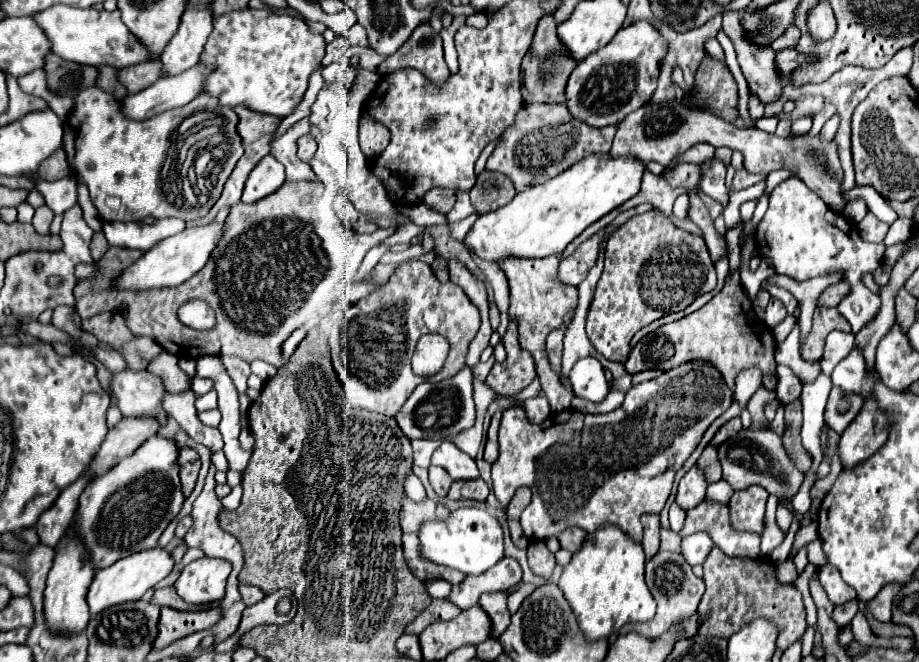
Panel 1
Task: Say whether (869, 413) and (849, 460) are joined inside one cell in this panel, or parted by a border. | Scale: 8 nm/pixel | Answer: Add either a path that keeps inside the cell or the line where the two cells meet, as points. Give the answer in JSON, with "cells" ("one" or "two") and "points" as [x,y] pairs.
{"cells":"one","points":[[849,451]]}

